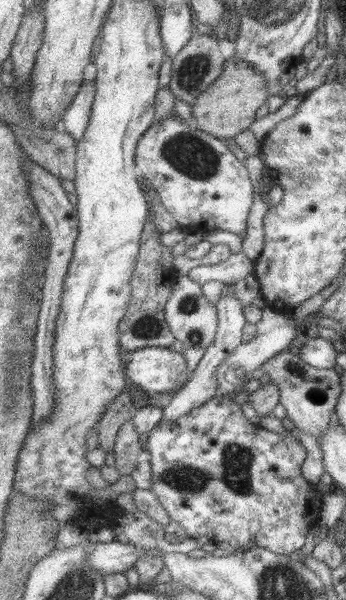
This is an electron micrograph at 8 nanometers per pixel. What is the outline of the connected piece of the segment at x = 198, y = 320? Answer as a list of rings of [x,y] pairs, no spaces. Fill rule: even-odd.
[[[187,275],[178,276],[178,283],[173,285],[173,295],[167,307],[167,317],[174,338],[183,344],[184,350],[193,347],[209,348],[217,339],[218,310],[202,294],[202,285],[192,281]]]

